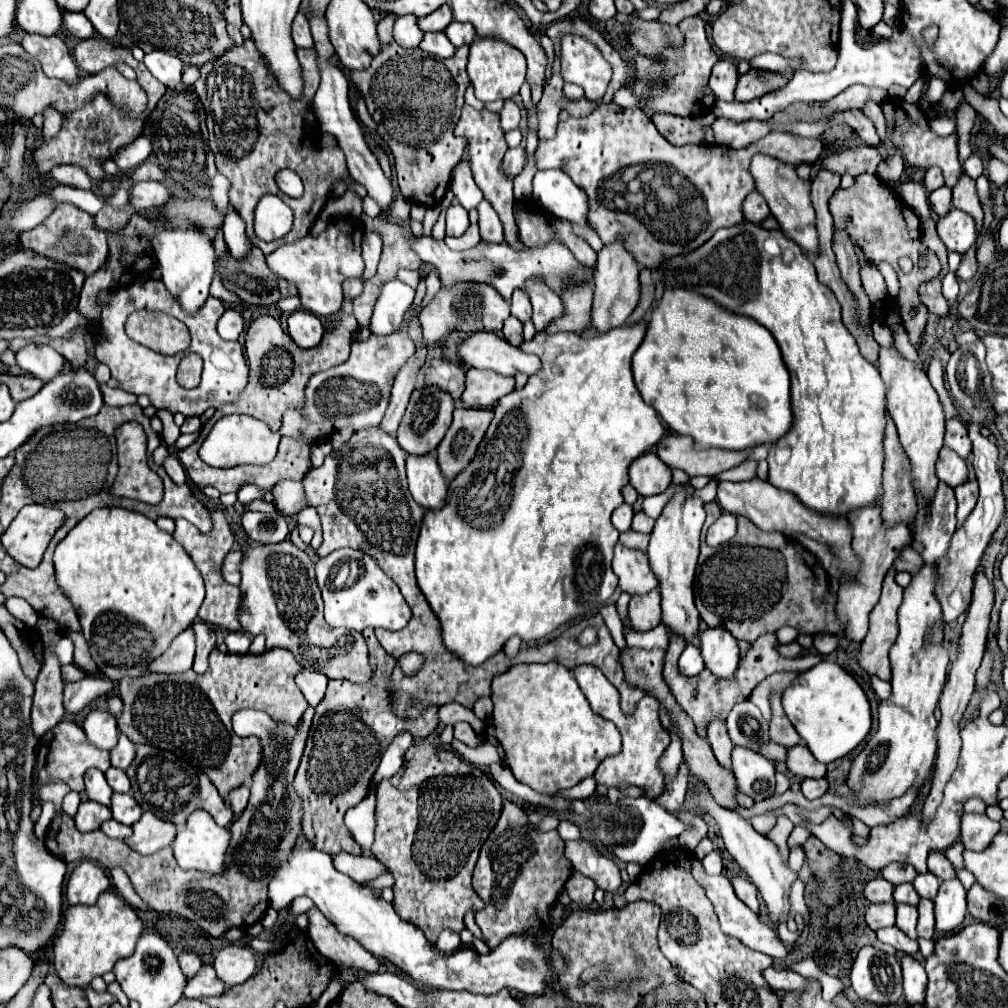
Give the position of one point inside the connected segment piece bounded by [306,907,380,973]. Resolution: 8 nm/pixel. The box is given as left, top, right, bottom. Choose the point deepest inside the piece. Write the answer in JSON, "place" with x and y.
{"place":[336,946]}

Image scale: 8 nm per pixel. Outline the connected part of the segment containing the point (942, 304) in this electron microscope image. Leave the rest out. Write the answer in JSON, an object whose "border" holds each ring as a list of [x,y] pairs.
{"border":[[[934,277],[932,281],[920,283],[918,295],[930,313],[934,313],[938,317],[946,317],[948,315],[948,301],[942,295],[942,289],[940,289],[942,283],[940,281],[942,281],[942,277]]]}

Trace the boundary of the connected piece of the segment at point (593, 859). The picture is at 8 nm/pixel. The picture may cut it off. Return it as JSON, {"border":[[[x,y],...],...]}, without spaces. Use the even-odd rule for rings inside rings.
{"border":[[[584,839],[582,841],[566,841],[566,857],[572,861],[576,871],[594,879],[602,891],[616,893],[618,887],[622,885],[620,869],[616,867],[616,863],[608,857],[602,857],[594,849],[592,843],[588,843]]]}

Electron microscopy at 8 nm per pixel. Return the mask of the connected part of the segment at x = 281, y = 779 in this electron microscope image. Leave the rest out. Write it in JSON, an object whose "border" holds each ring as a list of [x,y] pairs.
{"border":[[[308,707],[300,725],[296,727],[290,727],[290,725],[276,727],[272,723],[270,737],[268,737],[268,715],[264,711],[242,709],[232,717],[232,727],[240,737],[254,735],[262,741],[264,761],[252,777],[248,807],[230,827],[232,839],[230,839],[230,847],[226,853],[226,871],[220,875],[180,869],[176,859],[172,857],[170,847],[144,857],[132,851],[122,839],[106,837],[100,829],[92,833],[80,833],[74,827],[74,819],[62,811],[62,799],[70,791],[68,785],[64,785],[62,781],[40,789],[40,799],[52,801],[56,807],[56,813],[44,837],[46,849],[52,855],[66,859],[66,861],[80,861],[80,859],[92,861],[94,859],[100,865],[106,865],[108,869],[114,865],[120,865],[128,873],[140,899],[150,909],[158,913],[186,915],[186,919],[196,921],[212,937],[220,937],[230,927],[254,925],[260,921],[260,917],[268,909],[268,895],[266,895],[268,875],[272,875],[272,869],[276,869],[276,865],[280,863],[280,857],[284,857],[284,853],[292,849],[292,845],[296,843],[302,831],[300,799],[296,797],[292,781],[300,765],[300,757],[304,753],[312,717],[314,717],[314,707]]]}

